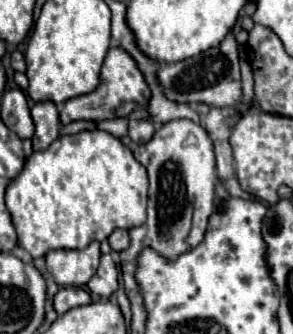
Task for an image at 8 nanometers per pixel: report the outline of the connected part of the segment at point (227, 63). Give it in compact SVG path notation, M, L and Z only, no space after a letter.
M238 18L236 26L228 32L220 46L202 52L200 56L176 62L176 64L160 64L156 68L156 78L164 88L164 96L178 104L208 104L214 108L234 108L240 104L240 64L238 64L238 48L236 48L236 30L242 30L242 18Z

